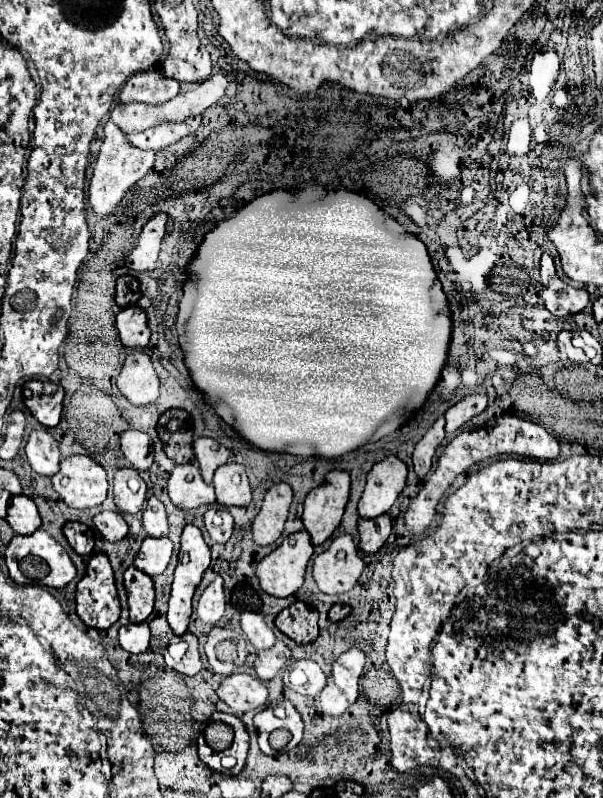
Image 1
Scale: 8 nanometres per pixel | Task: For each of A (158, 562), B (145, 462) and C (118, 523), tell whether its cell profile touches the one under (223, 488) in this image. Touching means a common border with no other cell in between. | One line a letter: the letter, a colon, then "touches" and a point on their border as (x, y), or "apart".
A: apart
B: apart
C: apart

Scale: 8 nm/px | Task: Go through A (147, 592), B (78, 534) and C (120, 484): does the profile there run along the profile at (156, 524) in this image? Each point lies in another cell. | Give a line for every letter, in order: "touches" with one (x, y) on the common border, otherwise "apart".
A: apart
B: apart
C: touches (143, 506)

